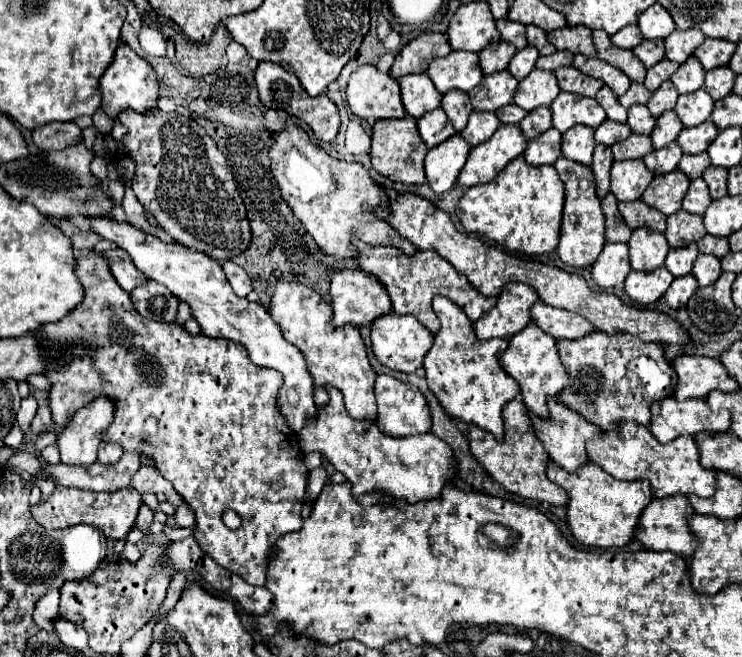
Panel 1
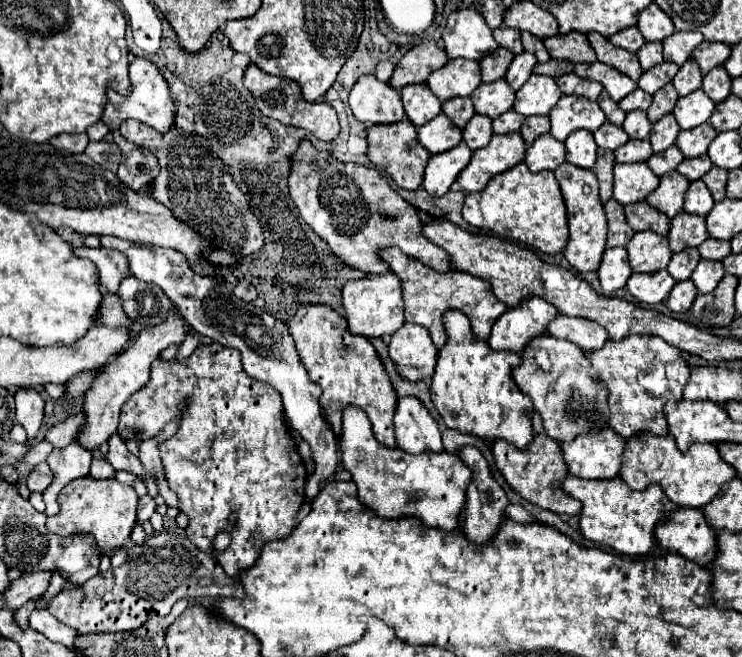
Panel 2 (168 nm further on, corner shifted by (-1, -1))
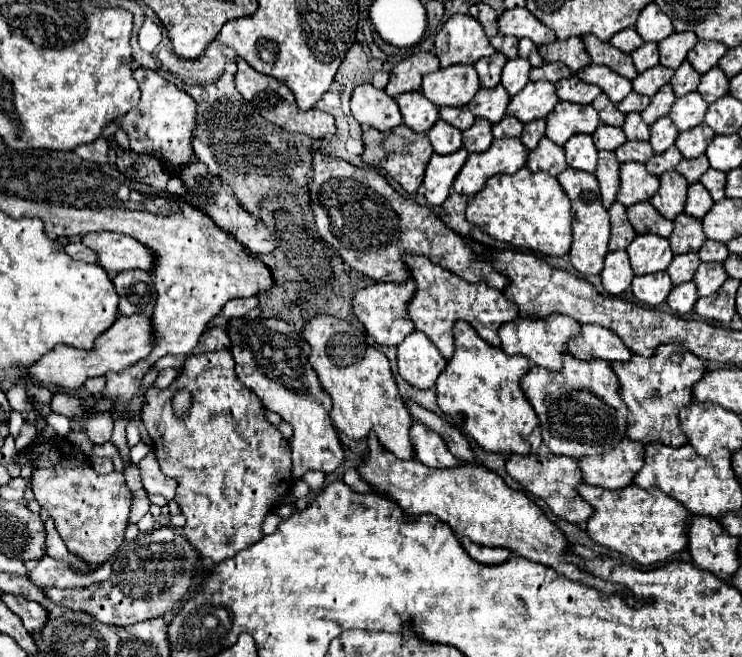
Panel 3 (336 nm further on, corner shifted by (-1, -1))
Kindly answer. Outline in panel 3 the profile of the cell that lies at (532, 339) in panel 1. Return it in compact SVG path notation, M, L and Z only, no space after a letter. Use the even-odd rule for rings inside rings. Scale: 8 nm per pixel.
M564 353L562 362L562 369L551 372L552 377L548 369L532 367L520 379L520 387L540 419L542 439L554 455L566 455L572 459L584 455L602 455L624 439L628 411L618 393L620 383L616 381L608 361L584 361Z

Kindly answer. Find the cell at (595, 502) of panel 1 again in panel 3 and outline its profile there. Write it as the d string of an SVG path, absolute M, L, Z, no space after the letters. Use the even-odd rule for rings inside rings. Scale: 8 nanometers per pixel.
M586 483L578 485L578 495L594 507L588 519L588 535L598 545L624 553L640 565L652 565L664 561L672 553L686 547L686 517L688 509L676 503L672 497L660 493L660 489L644 491L636 485L628 485L618 491L606 491Z

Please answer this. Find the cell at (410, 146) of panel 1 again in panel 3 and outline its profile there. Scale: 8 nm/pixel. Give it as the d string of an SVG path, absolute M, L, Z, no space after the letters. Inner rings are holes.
M402 123L402 125L394 127L392 131L366 129L362 133L362 141L364 141L364 153L362 153L364 163L368 163L372 167L386 169L386 173L392 175L394 181L398 181L406 193L418 191L418 187L422 185L422 177L424 177L424 169L428 165L428 159L434 153L426 133L416 133Z

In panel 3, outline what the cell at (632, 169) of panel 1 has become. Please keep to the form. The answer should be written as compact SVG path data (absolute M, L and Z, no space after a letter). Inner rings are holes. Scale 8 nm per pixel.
M622 163L620 165L620 189L618 189L618 201L624 207L630 207L640 201L652 199L652 195L658 191L660 179L646 171L642 163Z

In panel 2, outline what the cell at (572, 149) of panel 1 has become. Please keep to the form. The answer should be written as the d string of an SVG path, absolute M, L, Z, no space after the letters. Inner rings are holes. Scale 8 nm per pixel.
M576 131L572 133L572 137L568 137L564 141L566 145L566 161L576 165L576 167L584 167L584 169L592 169L592 165L596 163L596 143L590 131Z

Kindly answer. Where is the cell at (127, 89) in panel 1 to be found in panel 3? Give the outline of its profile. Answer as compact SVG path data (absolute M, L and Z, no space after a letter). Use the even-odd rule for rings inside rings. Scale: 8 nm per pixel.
M138 67L134 71L134 79L138 81L142 91L140 103L134 109L130 109L124 117L118 117L114 121L120 129L128 133L130 149L136 153L160 151L176 167L192 161L194 151L190 139L196 127L196 103L192 101L192 97L152 69Z

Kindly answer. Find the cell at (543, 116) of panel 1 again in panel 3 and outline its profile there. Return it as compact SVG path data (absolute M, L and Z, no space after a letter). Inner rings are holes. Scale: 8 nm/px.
M536 119L536 121L524 125L524 131L522 131L520 139L528 149L534 149L538 145L538 141L544 137L544 131L546 131L546 121L544 119Z

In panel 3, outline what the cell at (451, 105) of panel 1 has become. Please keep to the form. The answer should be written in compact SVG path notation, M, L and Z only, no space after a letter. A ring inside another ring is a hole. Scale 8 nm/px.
M440 107L440 117L460 131L468 129L474 123L474 115L468 111L468 107Z

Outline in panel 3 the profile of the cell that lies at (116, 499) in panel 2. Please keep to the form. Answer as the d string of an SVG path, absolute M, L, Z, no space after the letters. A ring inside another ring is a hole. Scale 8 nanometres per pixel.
M56 437L50 441L40 441L32 451L24 451L16 457L18 465L32 465L34 467L34 495L40 507L54 519L56 531L60 533L62 541L66 543L68 551L90 561L92 565L104 563L108 557L114 555L114 551L124 541L124 531L130 519L130 507L132 507L132 491L126 485L126 479L122 473L112 471L110 475L98 475L90 463L88 457L82 455L68 439Z

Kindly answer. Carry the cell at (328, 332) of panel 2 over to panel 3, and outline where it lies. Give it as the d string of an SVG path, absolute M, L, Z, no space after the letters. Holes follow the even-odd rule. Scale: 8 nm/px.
M316 315L314 319L310 319L302 333L304 341L308 341L308 345L312 347L310 351L310 361L312 367L316 369L318 377L320 377L320 385L322 389L332 397L332 423L336 427L336 433L342 441L342 445L346 445L348 449L352 449L354 453L358 453L360 457L366 453L366 435L370 431L376 431L378 441L384 445L384 449L390 449L396 457L402 459L412 459L412 443L410 443L410 413L398 393L394 375L390 371L390 363L388 357L384 353L380 353L376 347L372 347L366 339L366 335L362 331L358 331L356 327L352 327L348 321L332 317L332 315Z

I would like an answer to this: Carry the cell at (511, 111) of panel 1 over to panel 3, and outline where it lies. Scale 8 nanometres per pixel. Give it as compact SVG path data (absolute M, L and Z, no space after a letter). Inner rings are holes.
M504 115L496 125L494 125L494 137L502 139L502 137L520 137L522 133L522 121L510 115Z

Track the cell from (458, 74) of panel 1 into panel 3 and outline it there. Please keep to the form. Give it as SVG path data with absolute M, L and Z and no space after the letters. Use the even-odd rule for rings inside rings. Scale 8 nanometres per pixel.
M472 65L442 67L422 81L422 93L436 105L462 107L468 105L474 93L480 89L476 69Z

